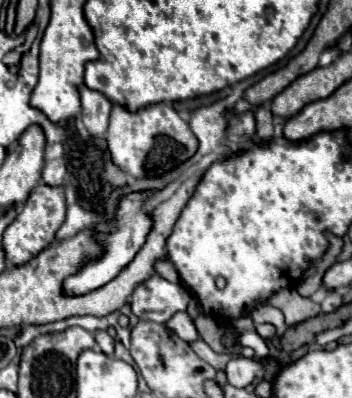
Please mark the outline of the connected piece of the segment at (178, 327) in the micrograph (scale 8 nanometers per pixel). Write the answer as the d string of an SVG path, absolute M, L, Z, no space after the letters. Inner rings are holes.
M176 312L176 316L172 316L172 318L168 320L168 328L170 328L172 332L176 332L176 334L178 334L182 340L186 340L186 342L198 340L198 332L196 332L192 320L188 320L188 316L186 316L184 312Z

